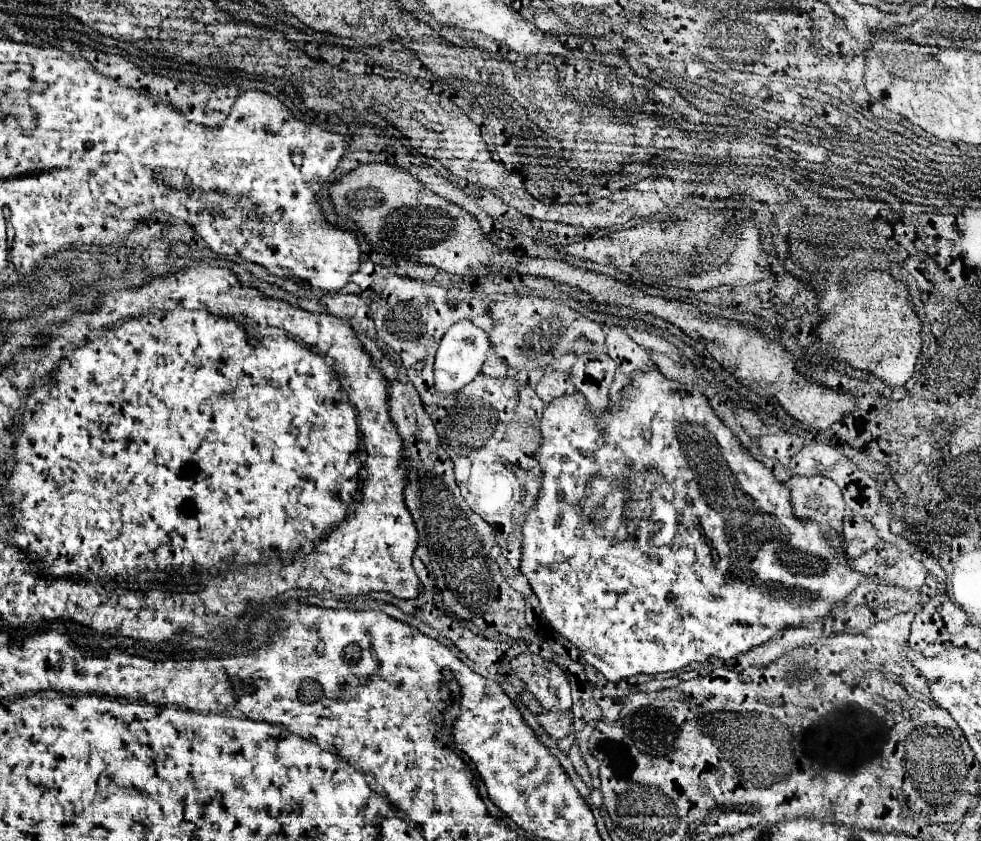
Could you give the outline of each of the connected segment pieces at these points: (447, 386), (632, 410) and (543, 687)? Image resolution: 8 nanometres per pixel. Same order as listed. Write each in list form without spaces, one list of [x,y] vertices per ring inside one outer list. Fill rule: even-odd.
[[[470,320],[456,322],[440,340],[438,352],[436,352],[436,362],[434,362],[434,382],[440,392],[458,392],[462,386],[472,382],[486,360],[486,354],[490,350],[490,340],[488,334],[474,326]]]
[[[658,366],[638,370],[630,376],[630,386],[622,392],[616,404],[610,404],[602,416],[592,416],[588,400],[574,392],[564,398],[552,400],[540,420],[540,448],[536,452],[536,462],[542,466],[542,484],[536,504],[530,508],[526,522],[522,526],[522,560],[520,570],[530,580],[532,592],[538,596],[542,614],[548,618],[552,628],[568,638],[580,652],[582,658],[600,670],[610,682],[620,682],[636,674],[662,674],[686,668],[690,662],[706,662],[708,658],[736,660],[738,656],[750,652],[752,648],[768,642],[770,638],[782,634],[790,626],[816,622],[832,612],[832,608],[842,606],[846,596],[858,586],[870,580],[870,576],[852,570],[848,566],[848,556],[840,548],[836,550],[820,528],[818,522],[800,520],[794,516],[794,506],[790,500],[790,488],[780,482],[770,468],[758,462],[742,442],[732,434],[732,430],[720,420],[720,416],[710,406],[708,396],[702,392],[674,392],[670,390],[670,378],[666,378]],[[612,486],[626,492],[624,514],[638,514],[640,532],[612,532]]]
[[[518,654],[518,656],[514,656],[510,660],[510,666],[512,666],[514,674],[518,674],[526,682],[526,688],[540,700],[540,704],[544,706],[544,710],[552,710],[552,712],[570,710],[570,706],[572,706],[570,682],[568,682],[564,670],[558,668],[554,662],[544,660],[538,654]]]

